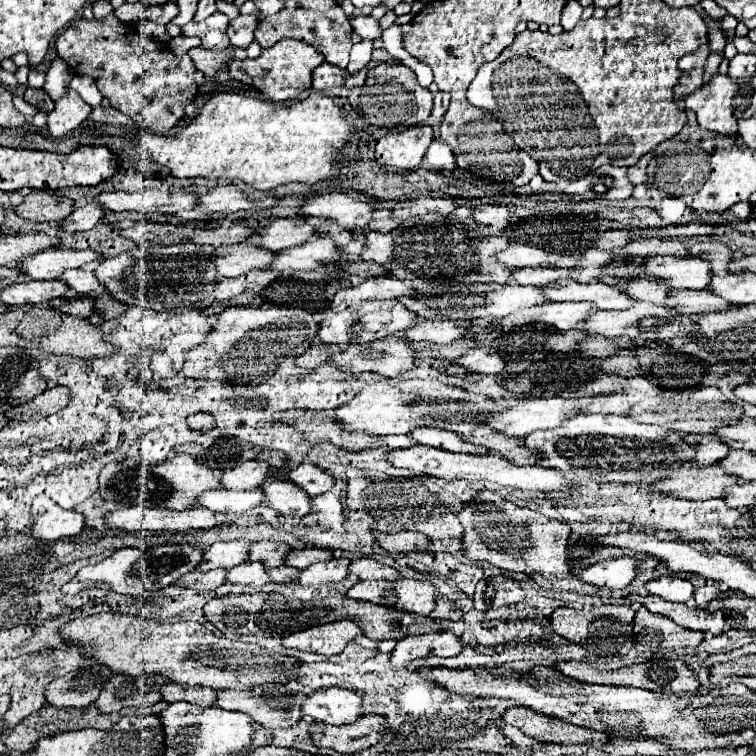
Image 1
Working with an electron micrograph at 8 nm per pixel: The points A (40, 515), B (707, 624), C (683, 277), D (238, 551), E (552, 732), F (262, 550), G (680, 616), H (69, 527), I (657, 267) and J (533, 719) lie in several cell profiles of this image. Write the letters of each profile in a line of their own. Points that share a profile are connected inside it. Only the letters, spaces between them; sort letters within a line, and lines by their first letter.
A H
B G
C I
D
E J
F

